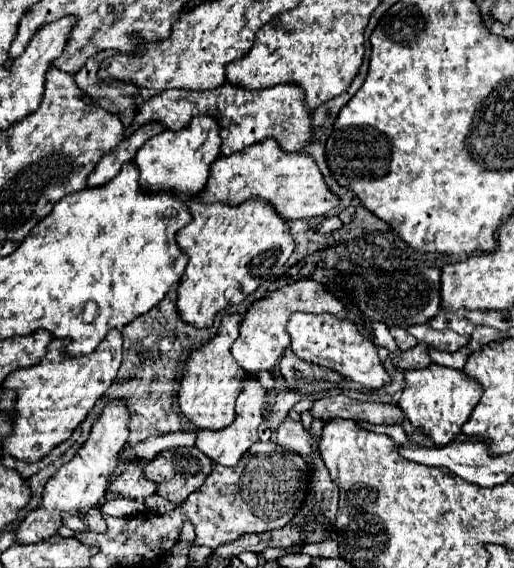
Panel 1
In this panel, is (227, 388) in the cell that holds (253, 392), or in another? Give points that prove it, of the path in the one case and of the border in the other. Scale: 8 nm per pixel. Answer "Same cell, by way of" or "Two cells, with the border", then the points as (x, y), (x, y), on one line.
Two cells, with the border (196, 430), (216, 431), (230, 426), (236, 419), (236, 400), (243, 392), (243, 385), (241, 383), (251, 375)

